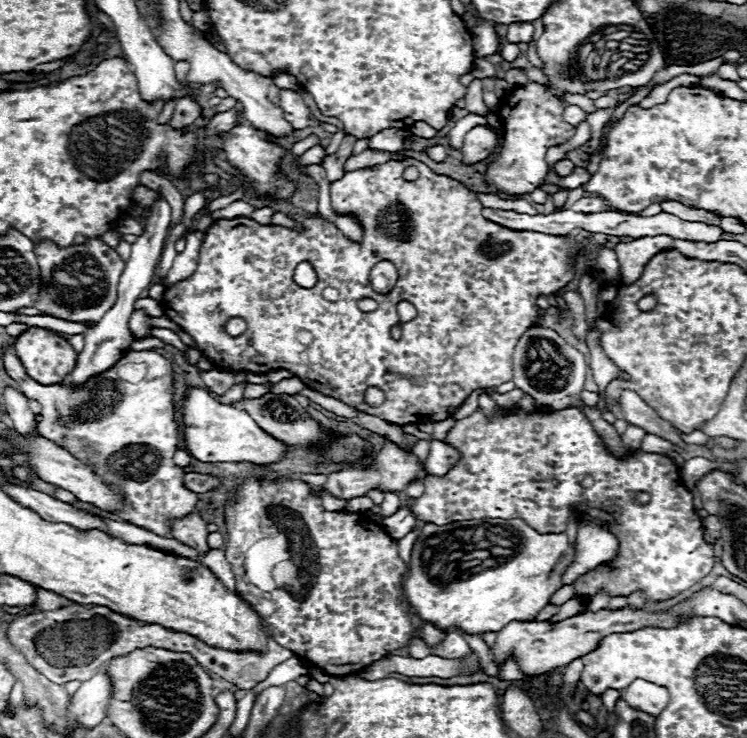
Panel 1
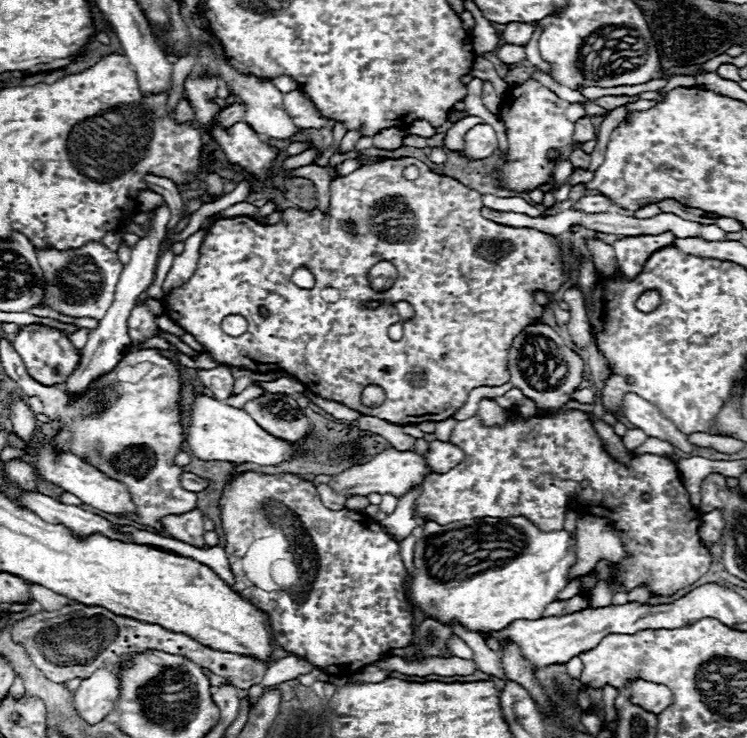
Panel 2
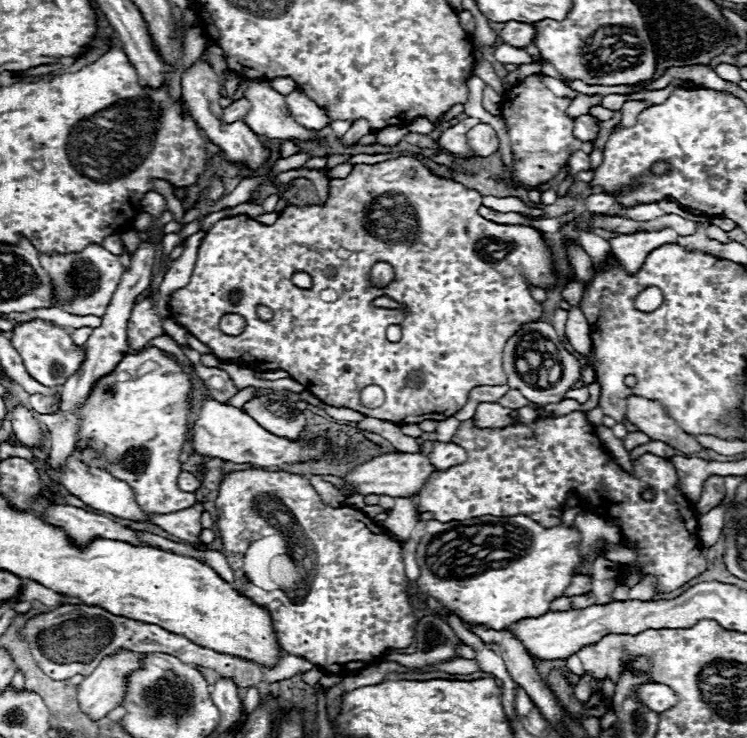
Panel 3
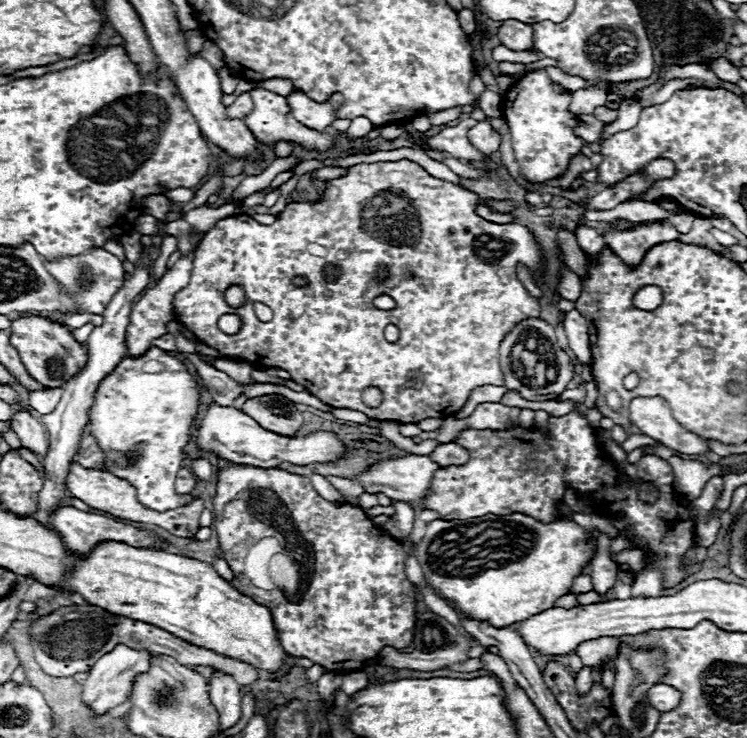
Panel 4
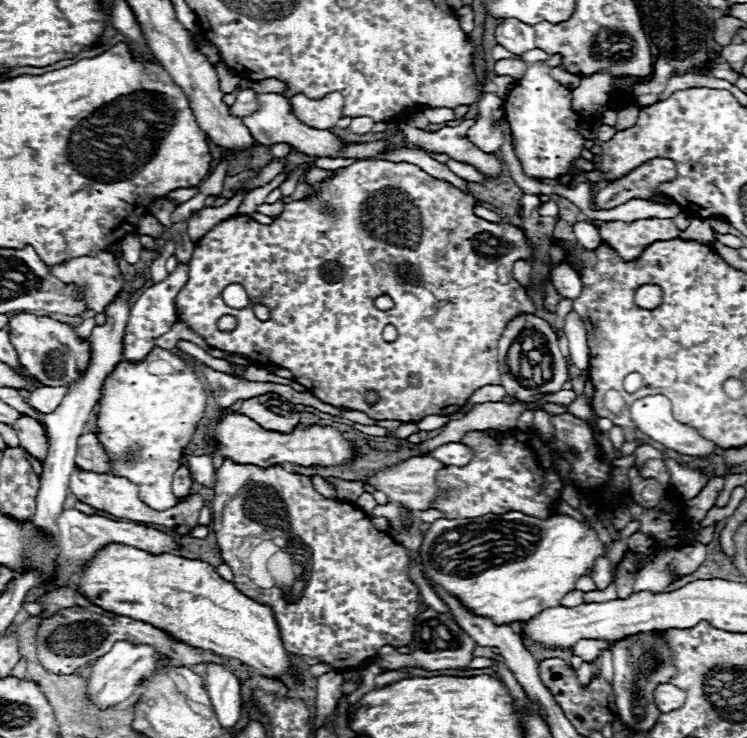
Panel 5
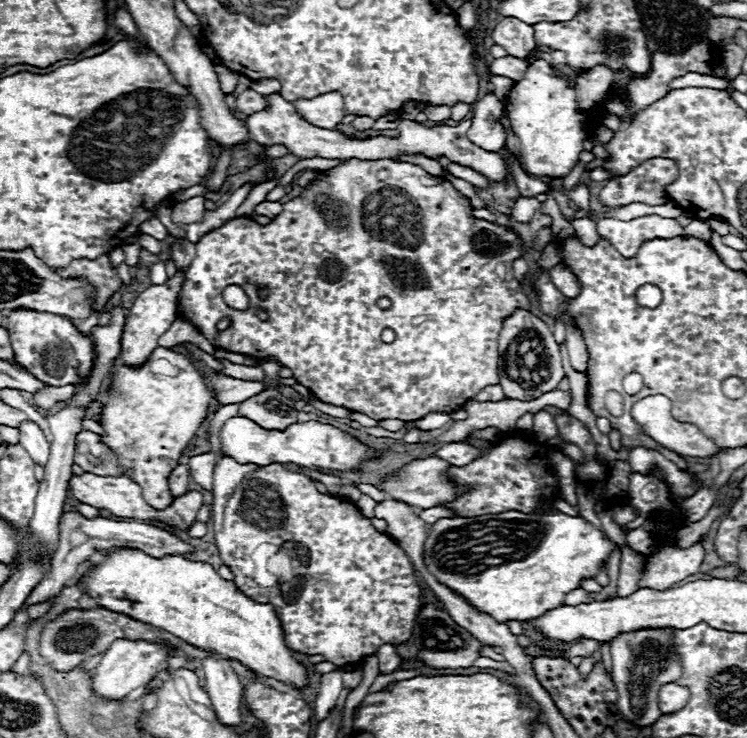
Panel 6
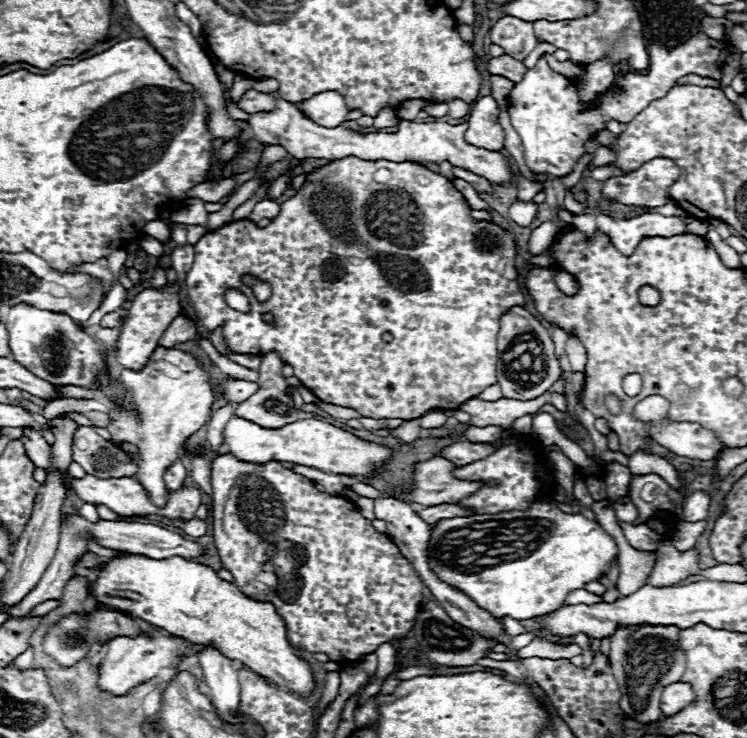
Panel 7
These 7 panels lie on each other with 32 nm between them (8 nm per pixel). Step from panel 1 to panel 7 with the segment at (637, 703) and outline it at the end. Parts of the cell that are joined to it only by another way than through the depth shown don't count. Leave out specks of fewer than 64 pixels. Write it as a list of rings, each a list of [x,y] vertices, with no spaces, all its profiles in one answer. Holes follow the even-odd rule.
[[[674,682],[674,684],[668,684],[668,686],[662,690],[660,710],[662,710],[664,716],[676,714],[676,712],[684,710],[684,706],[688,706],[688,702],[692,702],[692,700],[694,700],[692,688],[690,688],[688,684]]]

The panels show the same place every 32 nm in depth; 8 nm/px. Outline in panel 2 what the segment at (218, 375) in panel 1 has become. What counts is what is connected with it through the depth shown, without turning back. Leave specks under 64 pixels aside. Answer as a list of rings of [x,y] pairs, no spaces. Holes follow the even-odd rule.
[[[218,366],[212,370],[198,370],[198,378],[212,392],[212,396],[220,398],[220,400],[228,398],[228,394],[232,392],[232,386],[234,386],[234,378],[224,366]]]

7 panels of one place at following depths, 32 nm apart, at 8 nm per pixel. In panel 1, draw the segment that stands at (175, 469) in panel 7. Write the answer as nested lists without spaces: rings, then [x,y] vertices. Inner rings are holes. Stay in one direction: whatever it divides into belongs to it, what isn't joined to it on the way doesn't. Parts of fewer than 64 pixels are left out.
[[[190,472],[184,476],[184,484],[188,490],[196,492],[196,494],[202,494],[202,492],[210,492],[210,490],[216,490],[222,480],[216,478],[216,476],[210,476],[210,474],[196,474],[196,472]]]

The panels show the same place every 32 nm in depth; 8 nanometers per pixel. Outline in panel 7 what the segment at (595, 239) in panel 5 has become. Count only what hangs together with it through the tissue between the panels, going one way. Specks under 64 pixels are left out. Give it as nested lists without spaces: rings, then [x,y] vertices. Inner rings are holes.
[[[558,208],[557,214],[561,220],[572,224],[576,230],[584,232],[588,238],[594,236],[594,232],[596,232],[596,218],[594,218],[594,214],[575,215],[560,208]]]

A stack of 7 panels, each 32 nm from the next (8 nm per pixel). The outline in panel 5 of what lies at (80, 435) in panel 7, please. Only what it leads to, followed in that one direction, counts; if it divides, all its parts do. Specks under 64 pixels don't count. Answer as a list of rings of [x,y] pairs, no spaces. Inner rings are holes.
[[[82,434],[78,438],[78,452],[76,452],[76,464],[84,466],[84,470],[96,470],[96,472],[110,472],[108,456],[104,454],[104,448],[100,446],[98,438],[90,434]]]

